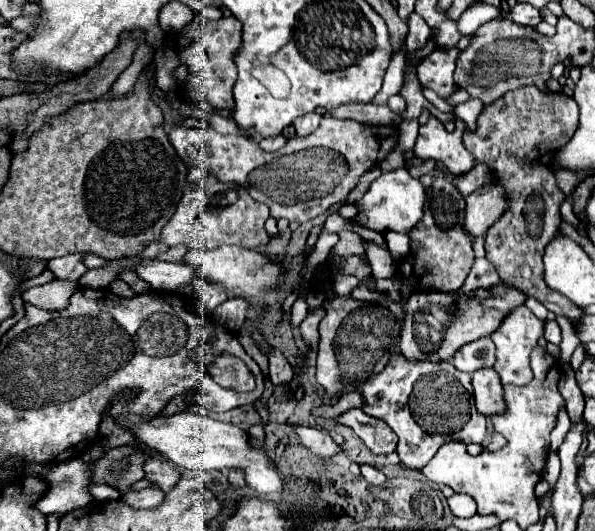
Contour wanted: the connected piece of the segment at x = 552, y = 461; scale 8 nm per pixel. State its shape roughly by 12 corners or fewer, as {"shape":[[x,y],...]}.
{"shape":[[550,451],[542,479],[553,488],[559,478],[561,463],[557,452]]}

